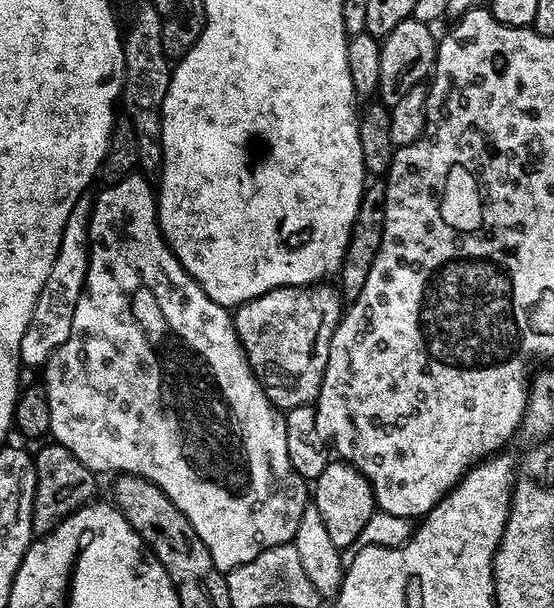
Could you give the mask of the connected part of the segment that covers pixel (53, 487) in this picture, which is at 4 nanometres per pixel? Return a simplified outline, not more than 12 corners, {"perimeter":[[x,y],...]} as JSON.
{"perimeter":[[55,440],[35,451],[32,533],[97,497],[97,475]]}

